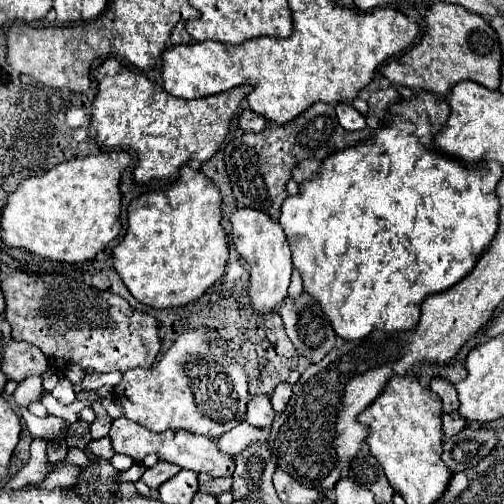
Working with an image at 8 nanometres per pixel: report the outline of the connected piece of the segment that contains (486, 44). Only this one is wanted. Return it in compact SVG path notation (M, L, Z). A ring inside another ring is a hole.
M434 3L426 15L426 33L420 43L410 51L392 59L380 67L380 73L396 85L410 89L424 89L436 95L448 95L452 87L464 79L476 81L488 89L498 89L500 85L500 43L490 27L490 23L458 7L454 3Z

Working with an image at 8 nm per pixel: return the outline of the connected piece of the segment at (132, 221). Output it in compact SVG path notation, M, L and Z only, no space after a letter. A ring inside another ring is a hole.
M182 165L170 189L130 201L126 235L112 251L114 269L128 291L148 307L188 305L224 275L228 245L220 219L216 185L202 171Z

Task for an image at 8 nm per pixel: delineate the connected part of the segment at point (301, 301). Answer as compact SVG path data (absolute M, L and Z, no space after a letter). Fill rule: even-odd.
M300 293L296 299L286 297L280 315L296 351L308 357L310 363L320 361L334 349L334 329L308 293Z

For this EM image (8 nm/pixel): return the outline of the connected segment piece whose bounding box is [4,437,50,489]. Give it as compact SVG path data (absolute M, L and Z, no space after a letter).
M34 439L30 447L30 461L4 485L6 489L20 489L28 483L40 483L48 475L48 459L46 459L46 439Z

